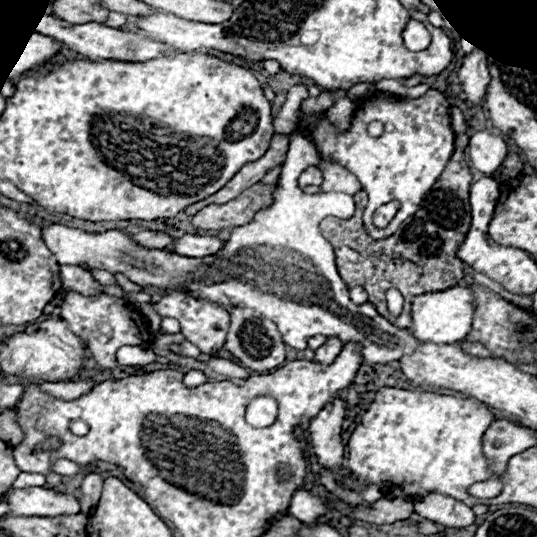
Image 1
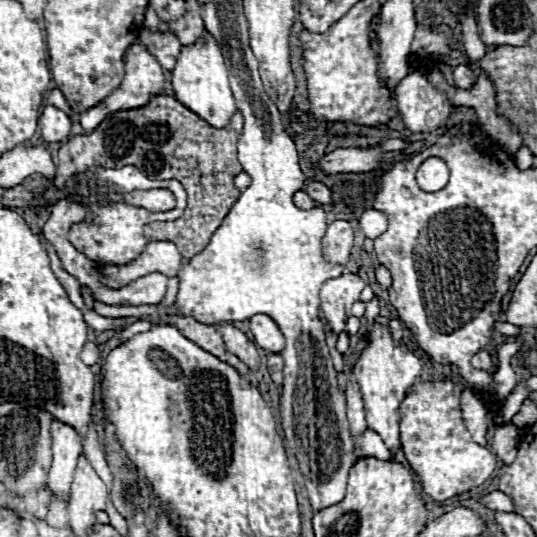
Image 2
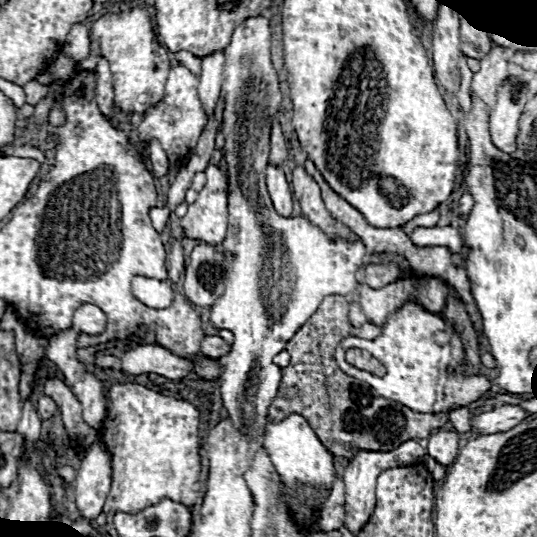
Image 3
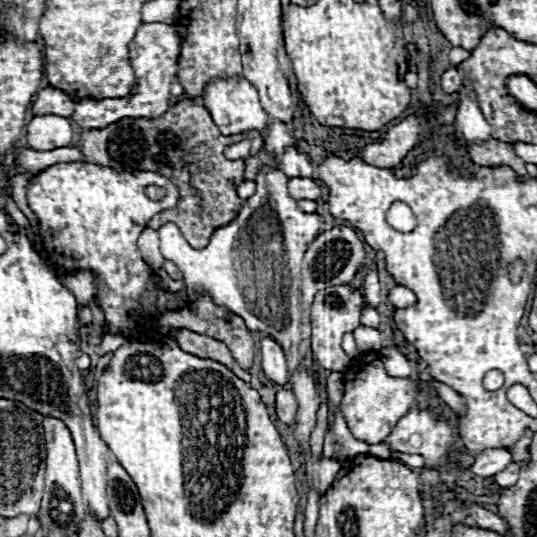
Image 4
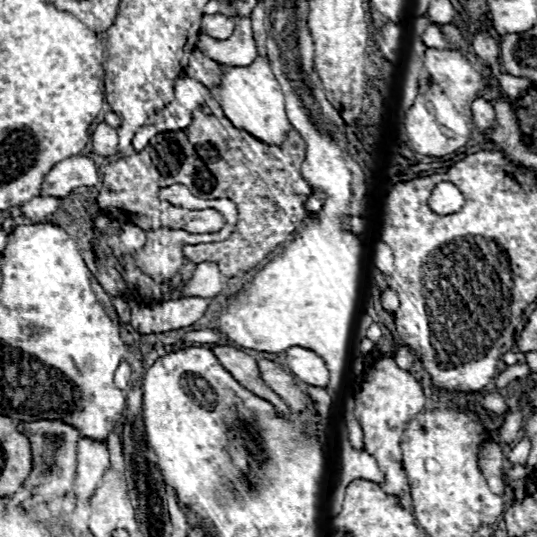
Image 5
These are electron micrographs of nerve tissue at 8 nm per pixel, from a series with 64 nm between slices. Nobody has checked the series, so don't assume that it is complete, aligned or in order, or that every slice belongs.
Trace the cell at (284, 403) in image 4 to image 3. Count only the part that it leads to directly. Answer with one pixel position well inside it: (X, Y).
(277, 152)

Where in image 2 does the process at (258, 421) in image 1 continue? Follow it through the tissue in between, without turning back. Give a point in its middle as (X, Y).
(374, 223)

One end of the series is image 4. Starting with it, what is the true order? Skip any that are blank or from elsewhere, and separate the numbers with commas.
4, 1, 3, 2, 5

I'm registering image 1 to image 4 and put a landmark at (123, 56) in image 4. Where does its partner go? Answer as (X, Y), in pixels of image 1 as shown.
(525, 246)

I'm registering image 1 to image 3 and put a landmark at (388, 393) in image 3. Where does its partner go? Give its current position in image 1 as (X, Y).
(419, 200)

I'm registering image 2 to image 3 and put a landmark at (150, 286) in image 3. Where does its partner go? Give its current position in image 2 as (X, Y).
(384, 225)

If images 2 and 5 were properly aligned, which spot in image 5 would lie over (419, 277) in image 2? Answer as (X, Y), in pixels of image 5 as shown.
(431, 309)

